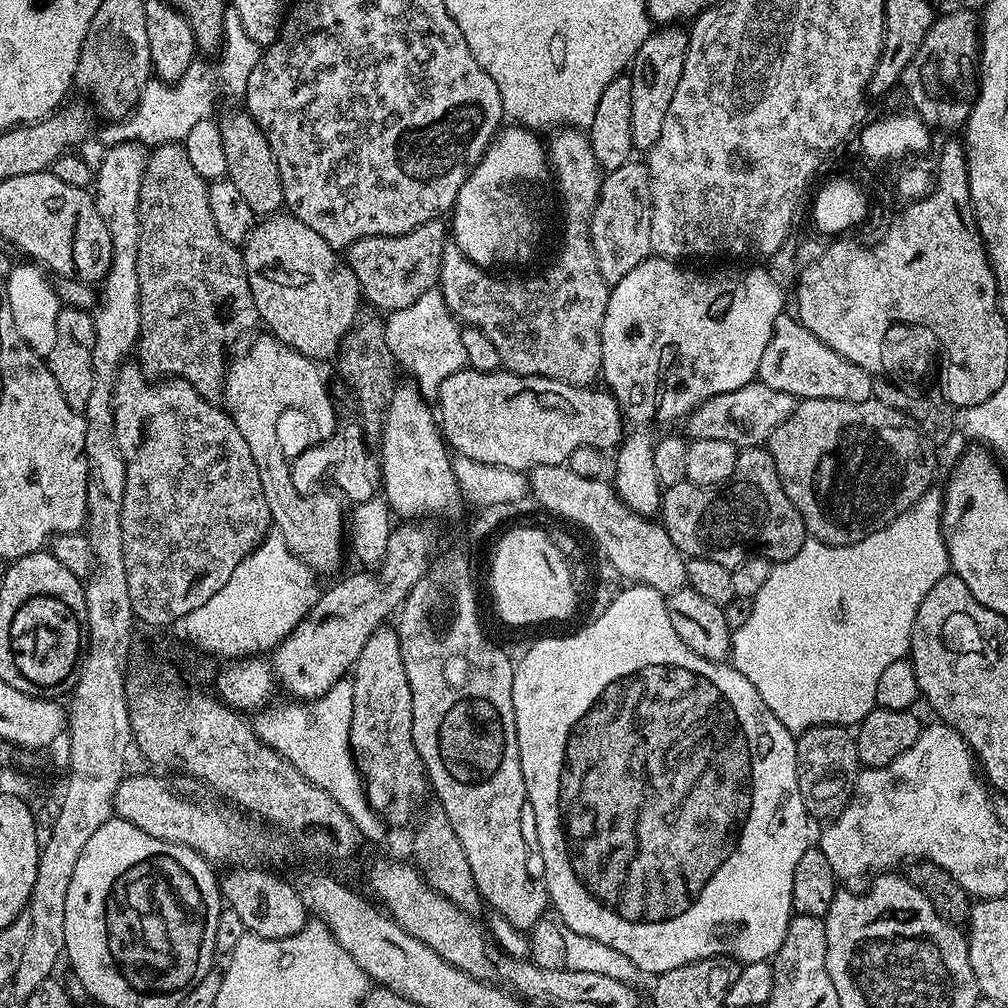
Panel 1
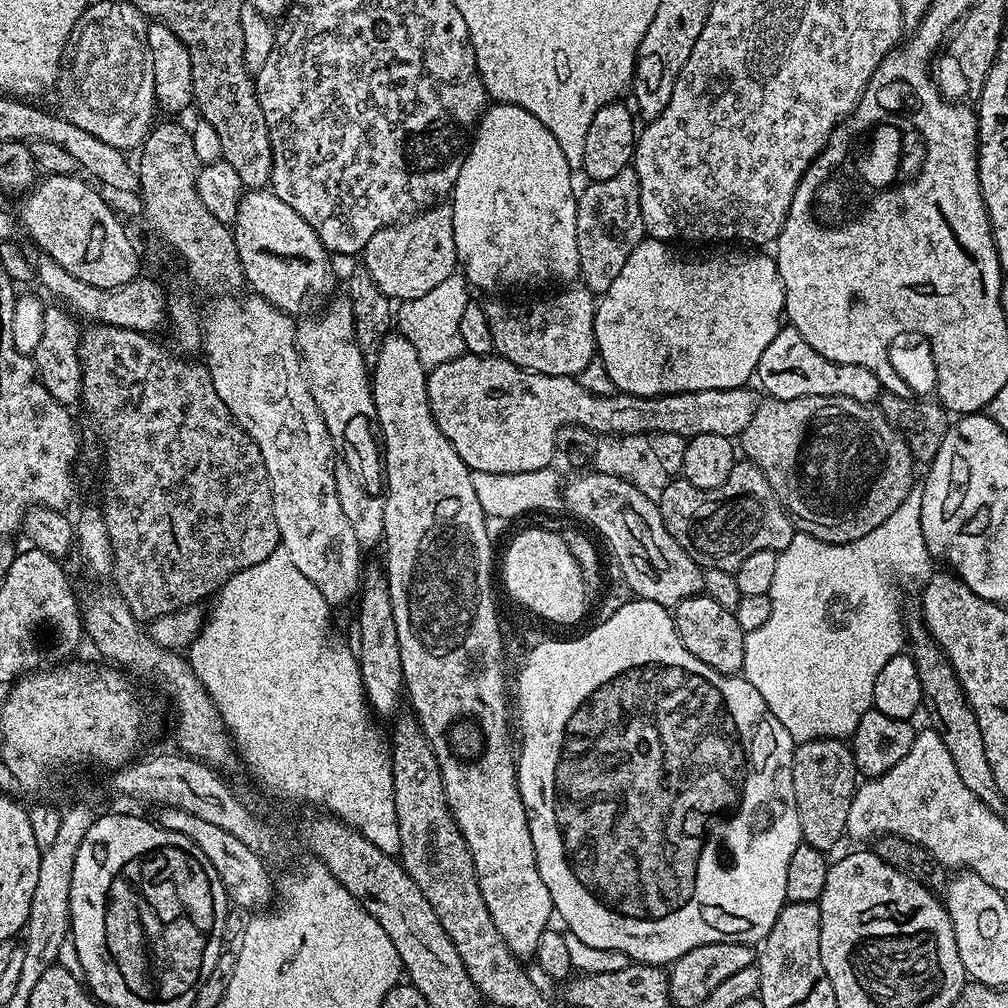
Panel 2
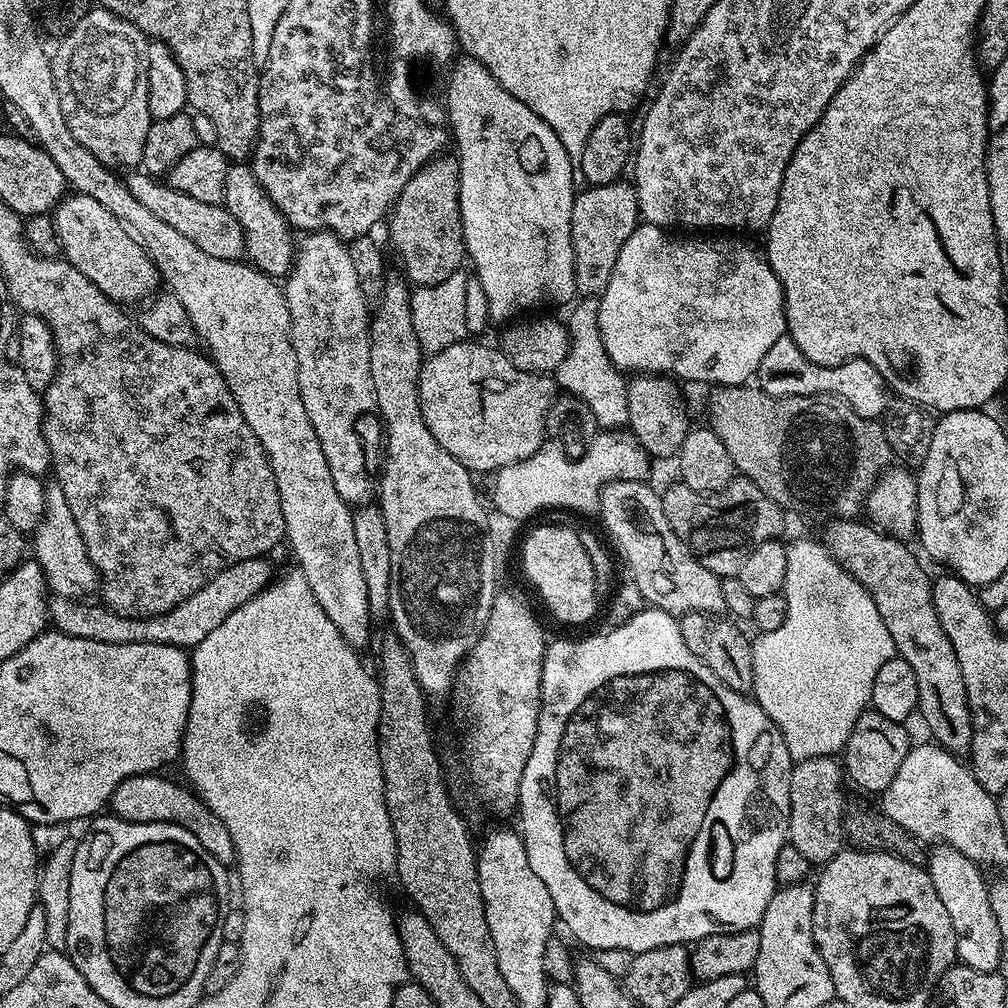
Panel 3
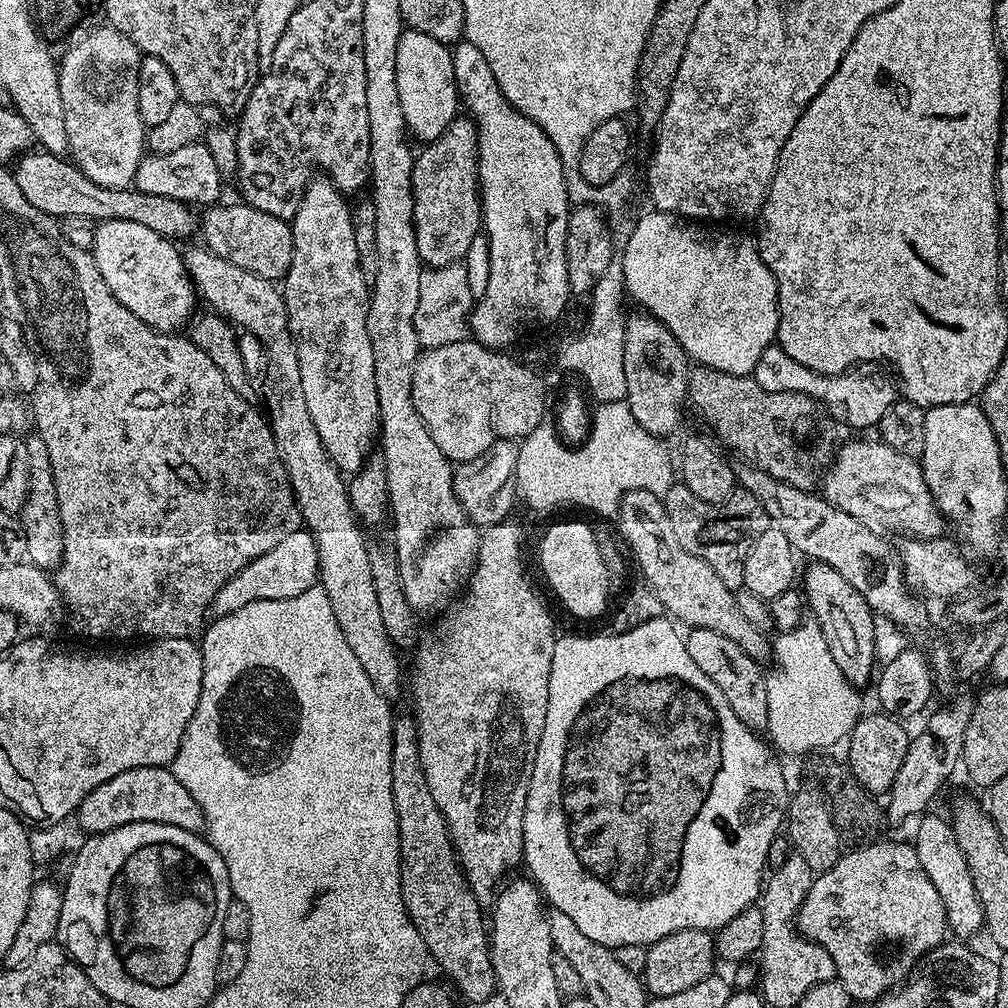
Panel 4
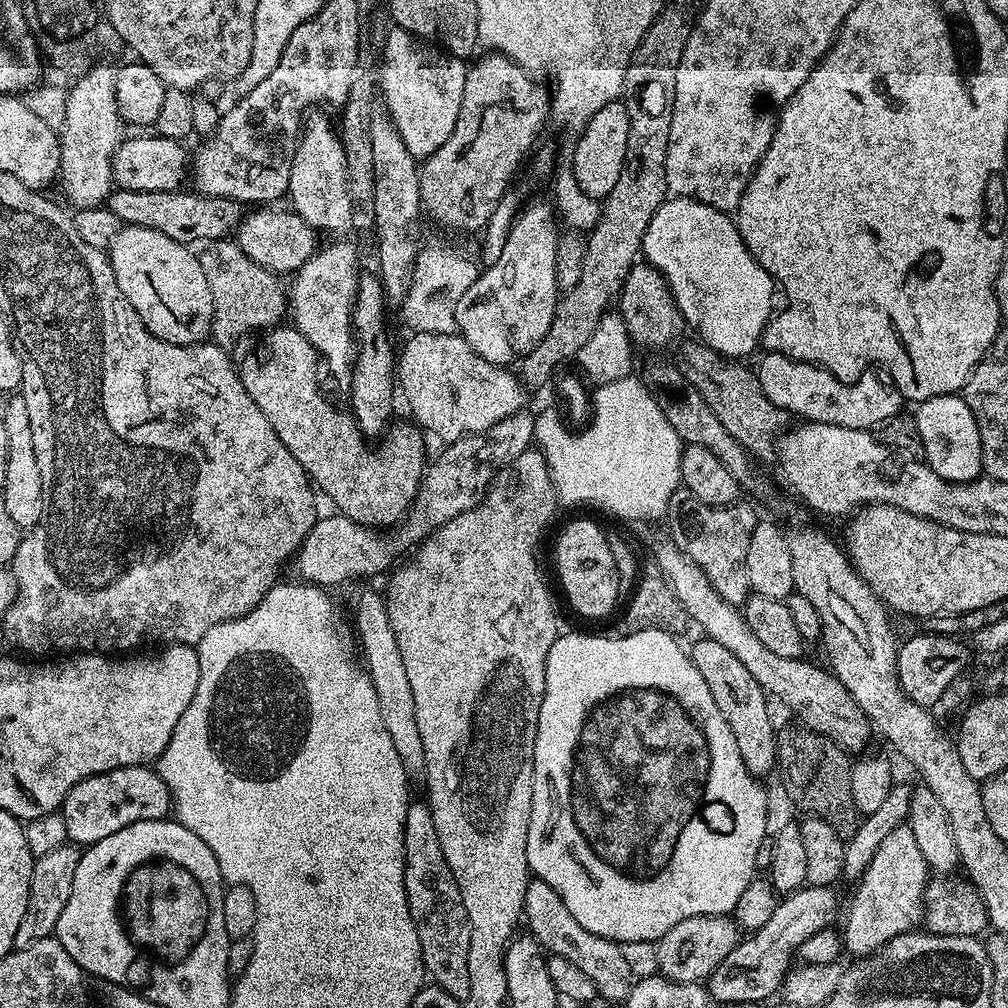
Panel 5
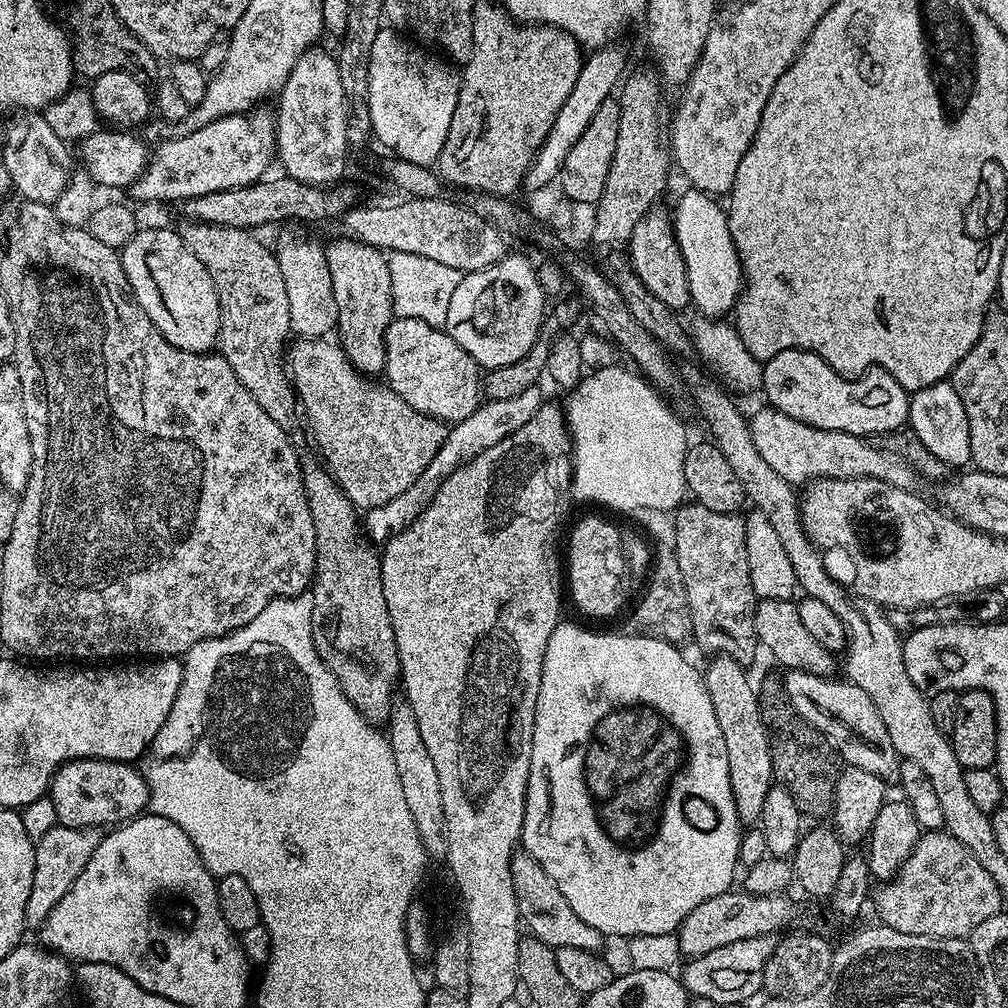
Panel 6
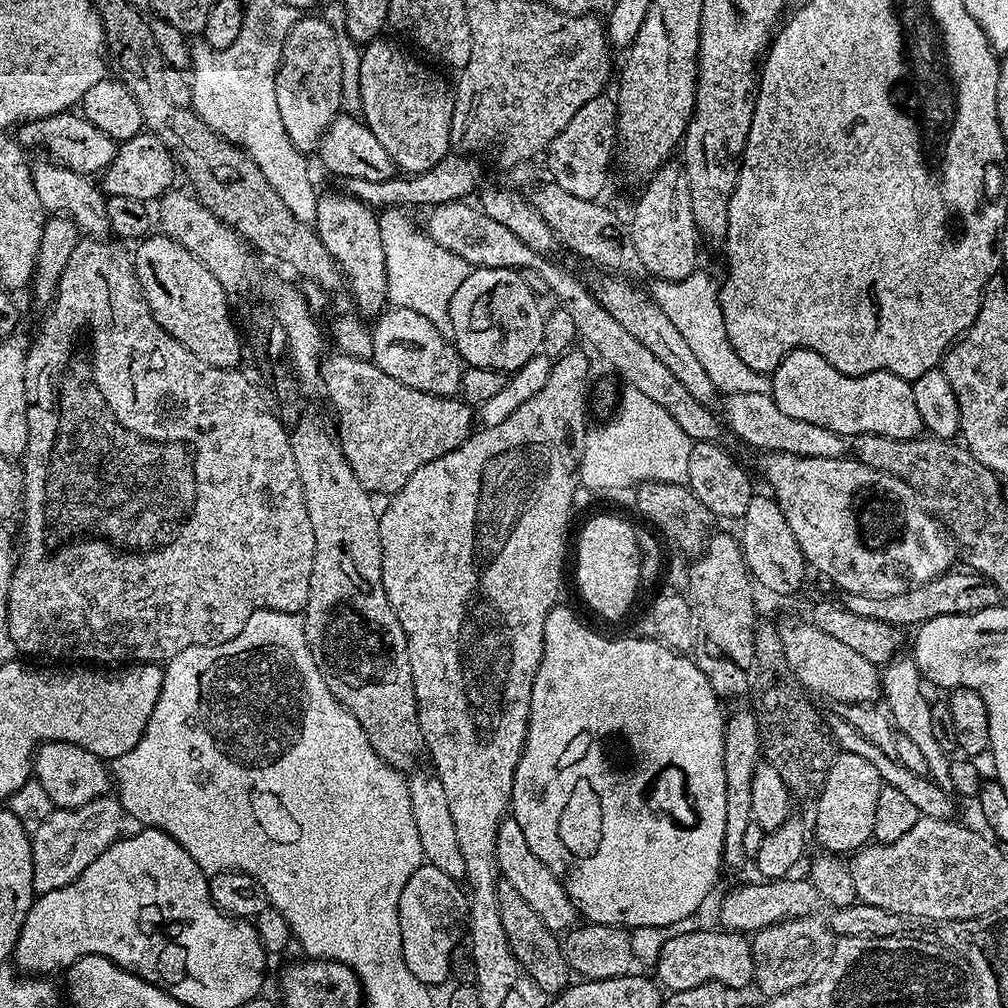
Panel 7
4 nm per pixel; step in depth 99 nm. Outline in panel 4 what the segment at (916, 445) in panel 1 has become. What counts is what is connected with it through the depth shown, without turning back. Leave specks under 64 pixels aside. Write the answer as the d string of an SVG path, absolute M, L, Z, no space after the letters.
M703 366L693 367L688 374L688 398L691 407L696 407L701 418L716 431L715 439L725 449L733 448L741 461L753 464L766 474L807 492L812 492L815 484L817 487L818 473L835 457L840 445L846 440L844 425L837 422L826 408L820 407L818 401L806 394L762 390L762 386L758 386L751 376L726 374L722 370Z

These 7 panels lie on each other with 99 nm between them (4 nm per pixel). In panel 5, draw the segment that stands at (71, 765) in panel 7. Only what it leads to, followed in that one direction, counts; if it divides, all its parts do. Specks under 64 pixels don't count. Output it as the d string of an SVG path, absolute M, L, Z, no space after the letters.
M135 764L129 768L119 768L103 772L97 776L78 782L66 794L62 817L67 839L77 846L91 846L118 834L126 826L139 820L162 820L173 811L172 795L162 782L159 772L148 766Z

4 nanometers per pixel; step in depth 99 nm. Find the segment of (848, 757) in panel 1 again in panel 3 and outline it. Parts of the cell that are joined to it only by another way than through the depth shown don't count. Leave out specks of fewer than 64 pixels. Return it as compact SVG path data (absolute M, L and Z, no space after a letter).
M836 756L806 758L792 765L788 840L808 860L809 865L823 866L845 847L844 784L846 773L843 763Z

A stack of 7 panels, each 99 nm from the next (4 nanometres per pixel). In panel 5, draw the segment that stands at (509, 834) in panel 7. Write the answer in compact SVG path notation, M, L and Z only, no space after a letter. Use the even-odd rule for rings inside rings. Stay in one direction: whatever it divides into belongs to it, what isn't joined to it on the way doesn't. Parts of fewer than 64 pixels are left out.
M532 878L526 886L526 898L524 899L523 919L528 920L527 931L535 936L541 949L547 950L551 955L570 958L590 982L594 982L597 997L602 1001L616 1000L622 1002L628 996L634 983L634 977L630 966L625 961L620 945L614 940L607 940L598 934L590 934L586 926L579 924L566 910L566 902L558 898L558 894L546 882ZM549 948L549 949L548 949Z

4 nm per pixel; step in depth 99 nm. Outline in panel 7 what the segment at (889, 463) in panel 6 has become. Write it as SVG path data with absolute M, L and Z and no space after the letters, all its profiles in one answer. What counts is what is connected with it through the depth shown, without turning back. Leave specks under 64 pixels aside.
M728 392L725 397L722 420L727 431L741 436L752 447L760 448L761 453L785 452L795 456L821 456L822 458L841 458L845 455L845 437L822 426L802 422L802 418L790 418L790 414L782 414L782 410L778 410L769 393Z

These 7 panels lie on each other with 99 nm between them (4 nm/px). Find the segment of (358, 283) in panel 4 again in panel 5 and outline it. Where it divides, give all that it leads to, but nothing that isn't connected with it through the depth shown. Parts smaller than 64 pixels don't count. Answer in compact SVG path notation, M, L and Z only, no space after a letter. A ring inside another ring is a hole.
M318 112L311 113L297 141L292 159L290 186L287 199L292 200L291 211L297 212L317 233L344 232L352 228L350 194L346 183L346 160L344 144L329 118ZM332 240L328 245L321 247L315 254L313 254L310 259L308 259L305 264L300 267L300 271L295 273L294 279L296 280L290 284L290 320L292 316L291 323L294 325L298 331L300 331L306 338L306 342L310 342L310 346L314 346L317 357L322 361L323 367L326 369L328 367L328 372L332 375L332 380L336 384L344 384L344 386L351 385L352 383L352 366L356 363L356 338L352 335L352 311L356 305L356 287L360 281L362 275L362 269L360 269L360 264L356 261L356 248L348 240Z

